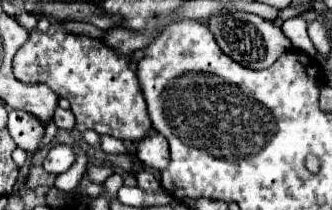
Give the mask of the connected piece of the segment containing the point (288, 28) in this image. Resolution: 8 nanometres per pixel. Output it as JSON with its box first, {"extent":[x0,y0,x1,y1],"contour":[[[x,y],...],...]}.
{"extent":[281,16,315,57],"contour":[[[296,16],[283,21],[281,29],[291,39],[291,43],[293,43],[295,49],[299,49],[299,51],[303,51],[303,53],[307,53],[311,57],[315,55],[315,47],[311,45],[311,41],[307,37],[307,23],[305,23],[303,17]]]}

